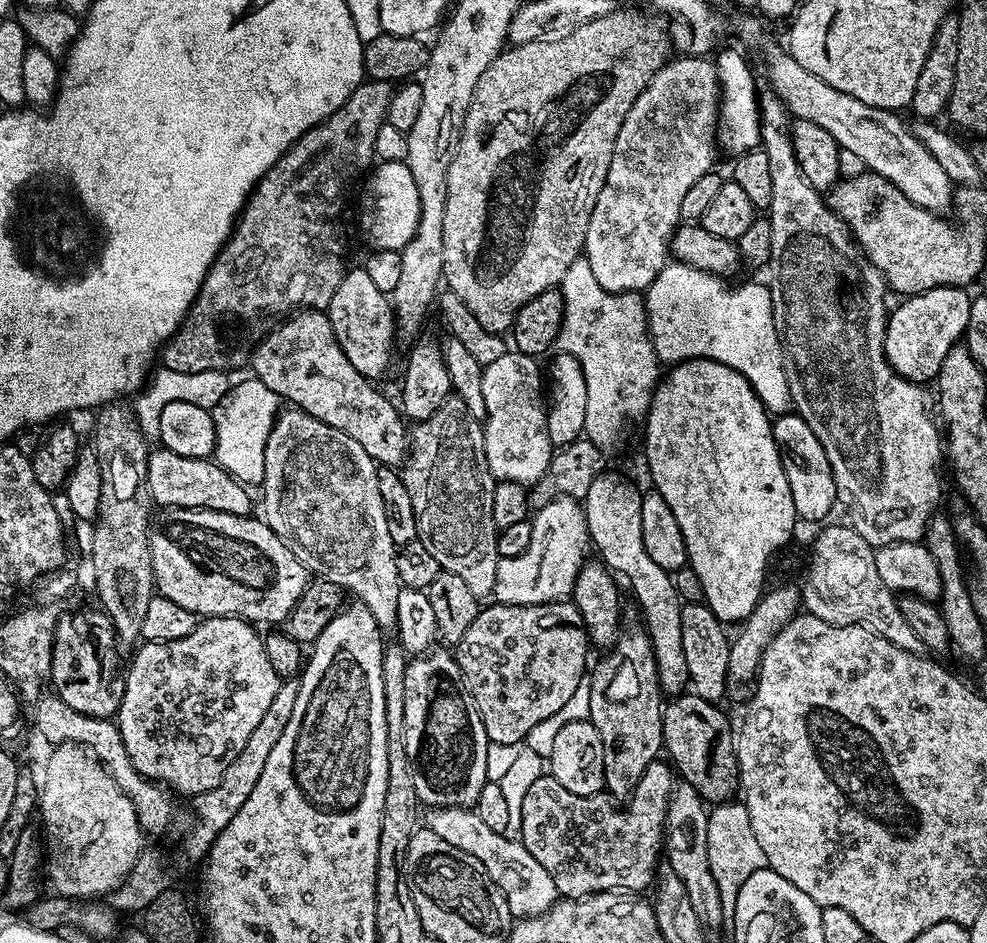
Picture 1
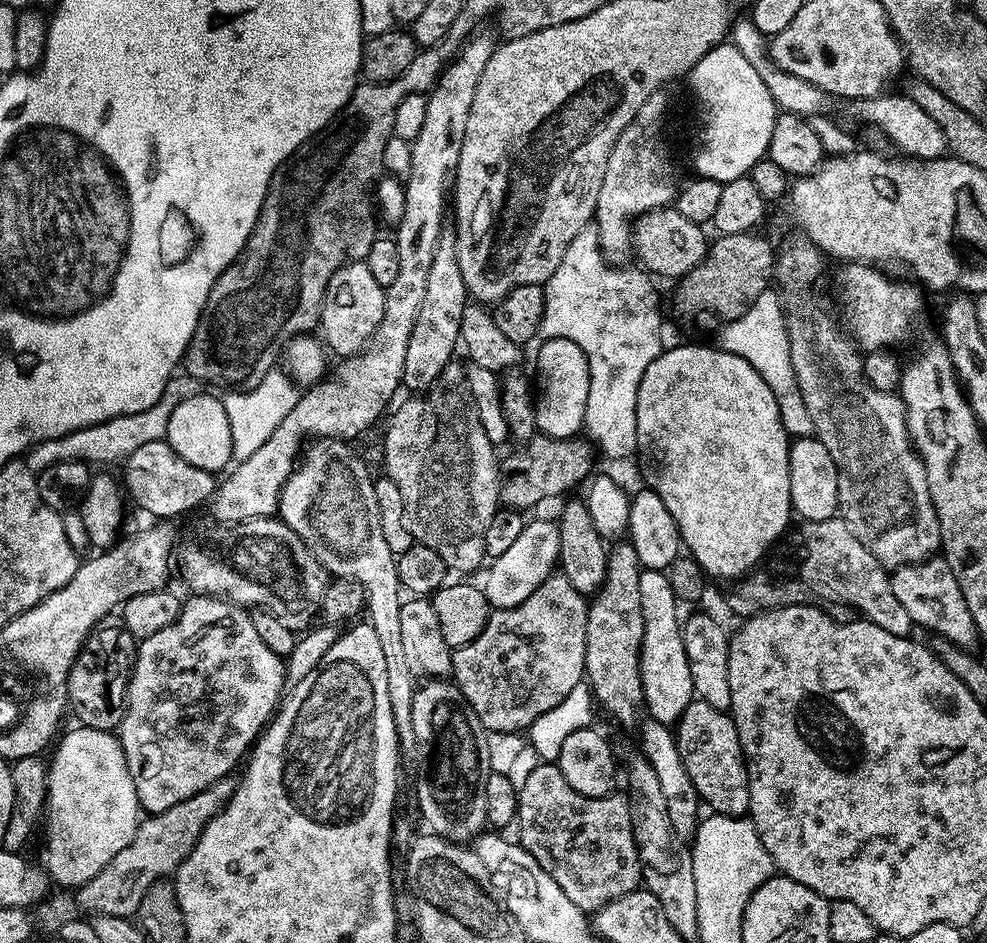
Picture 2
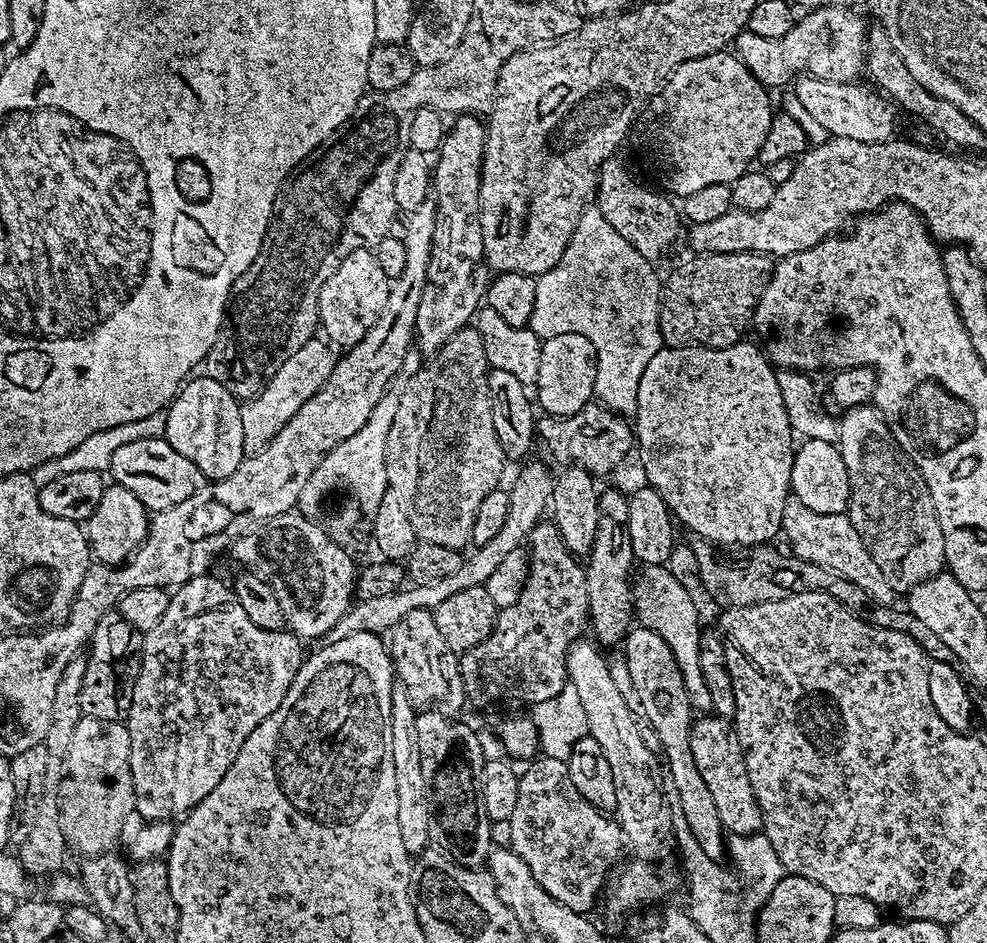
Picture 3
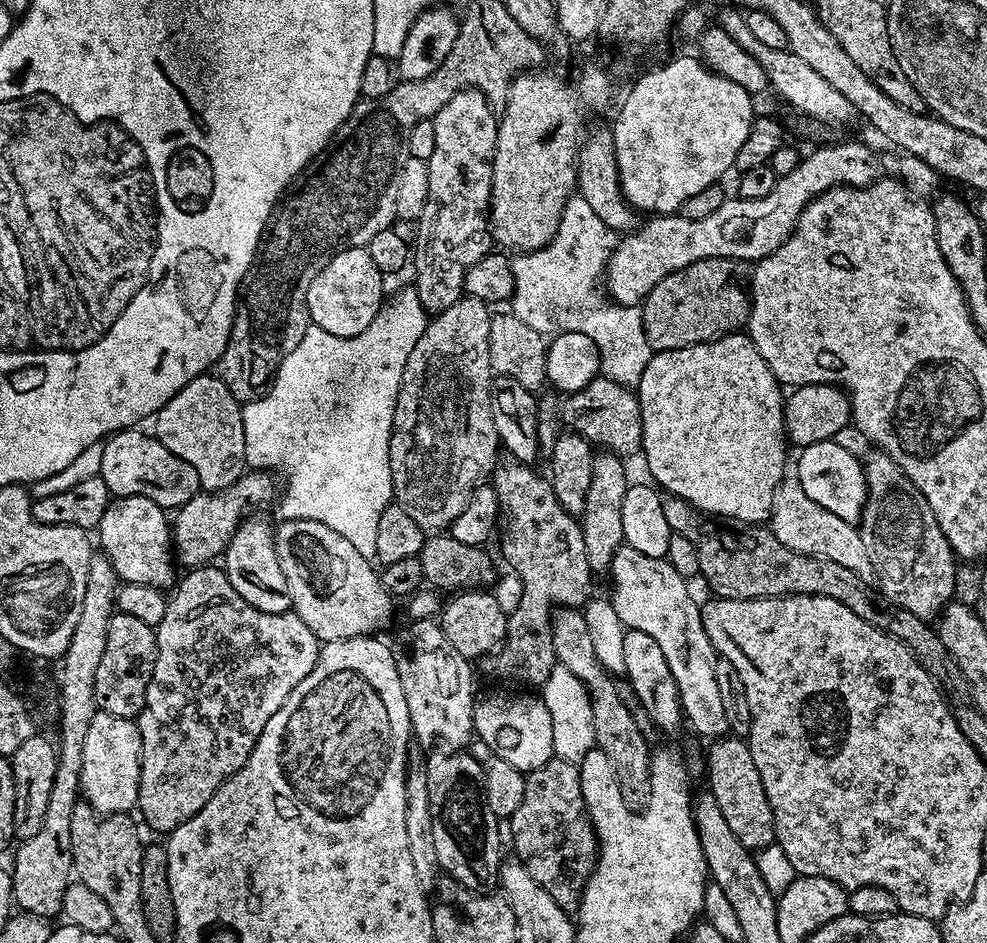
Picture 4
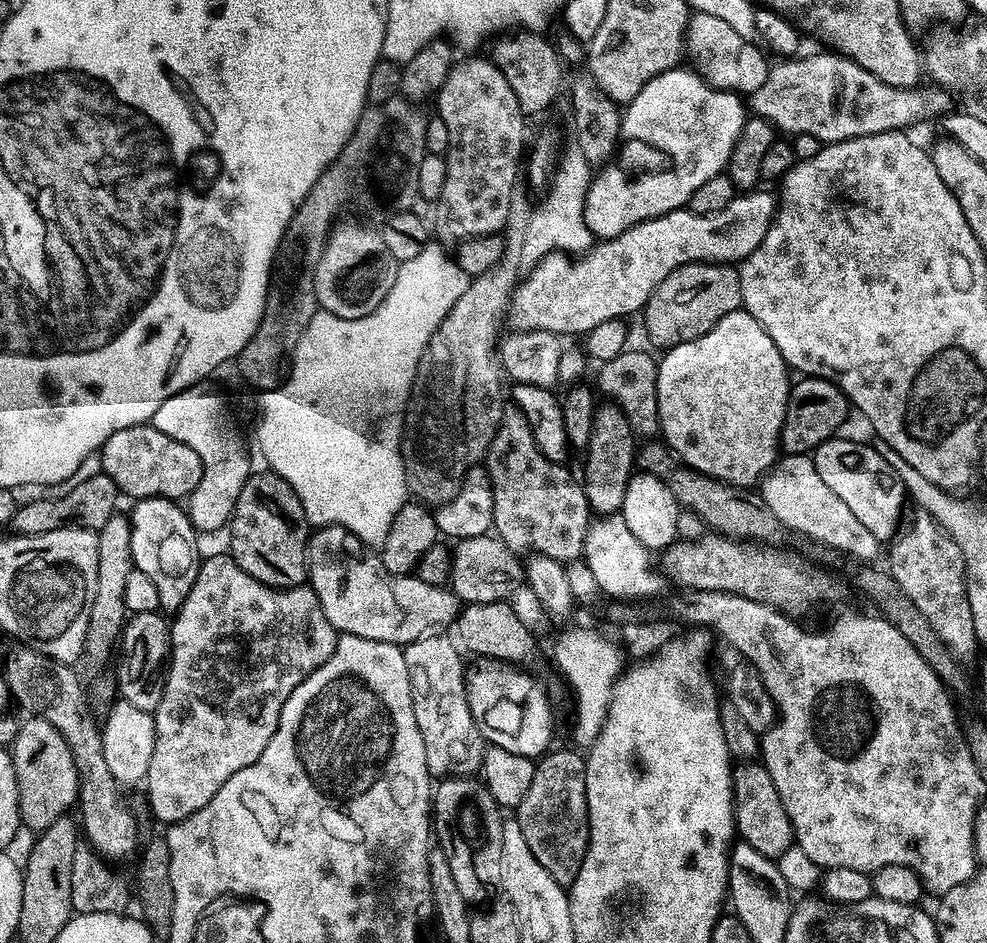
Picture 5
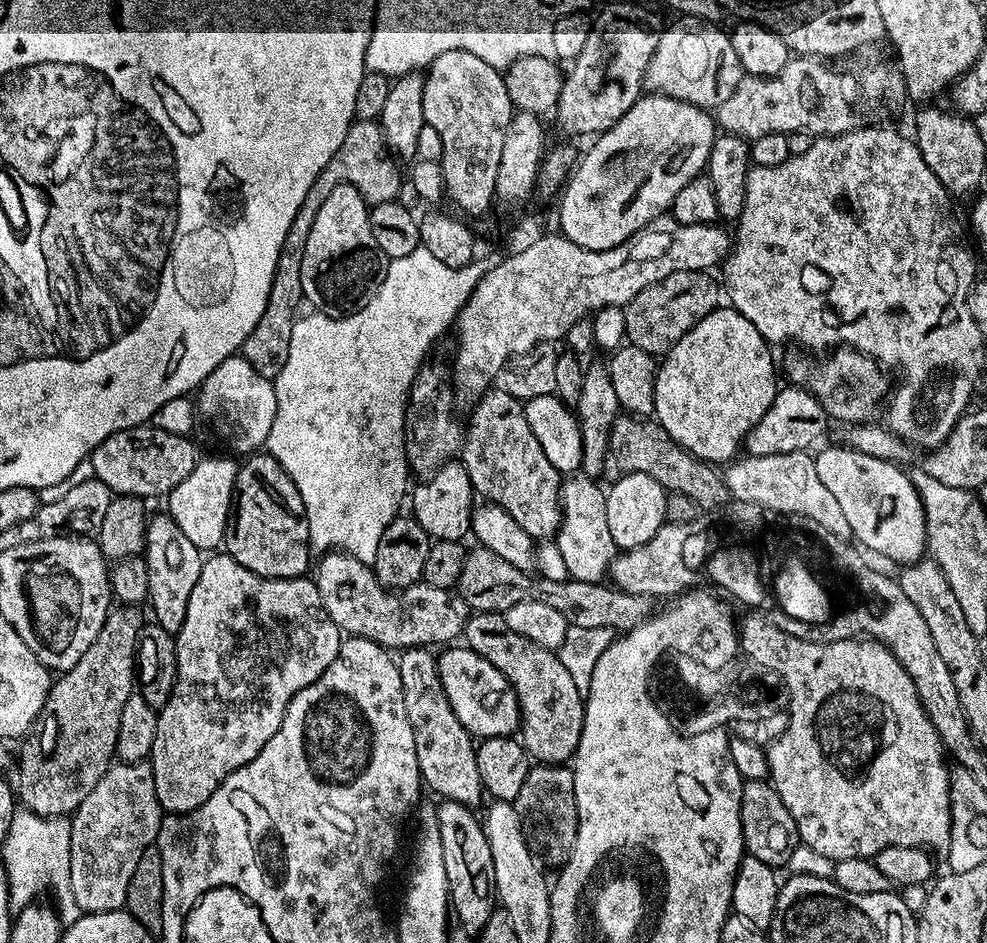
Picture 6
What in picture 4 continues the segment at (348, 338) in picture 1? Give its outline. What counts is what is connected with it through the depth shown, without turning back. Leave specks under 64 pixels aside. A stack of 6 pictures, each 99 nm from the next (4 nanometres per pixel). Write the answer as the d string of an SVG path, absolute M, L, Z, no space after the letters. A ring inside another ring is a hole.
M367 247L347 248L330 258L330 262L310 282L310 290L306 294L308 318L315 327L339 336L357 336L374 322L382 305L384 296L385 273L374 266L374 258Z

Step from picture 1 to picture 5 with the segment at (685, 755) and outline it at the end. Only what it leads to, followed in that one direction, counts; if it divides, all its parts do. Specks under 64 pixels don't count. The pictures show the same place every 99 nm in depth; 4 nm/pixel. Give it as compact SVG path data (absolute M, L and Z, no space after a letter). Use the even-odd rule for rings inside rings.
M752 762L741 763L739 765L741 768L733 767L730 772L732 777L732 818L734 821L734 832L743 843L750 845L754 850L758 850L758 854L769 858L778 858L785 850L793 847L792 824L788 821L788 815L782 806L779 794L776 792L774 782L764 768L763 763L748 763Z

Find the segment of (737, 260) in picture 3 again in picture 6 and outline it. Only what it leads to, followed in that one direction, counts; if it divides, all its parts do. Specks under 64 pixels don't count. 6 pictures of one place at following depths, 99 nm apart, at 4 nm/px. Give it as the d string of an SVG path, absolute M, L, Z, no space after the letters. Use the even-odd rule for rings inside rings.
M707 271L675 272L646 286L642 294L623 305L627 343L653 354L668 353L698 321L716 311L721 303L721 285L716 285L708 276L711 275Z

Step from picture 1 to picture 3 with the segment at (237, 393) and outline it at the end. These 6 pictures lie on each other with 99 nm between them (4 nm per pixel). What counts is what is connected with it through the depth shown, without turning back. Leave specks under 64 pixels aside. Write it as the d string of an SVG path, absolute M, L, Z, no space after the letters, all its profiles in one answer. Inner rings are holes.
M309 342L298 349L289 360L282 362L280 369L268 380L267 386L241 407L245 453L251 454L265 448L274 438L274 434L278 434L278 430L282 430L282 426L290 422L290 418L294 418L296 411L324 385L326 378L332 373L333 349L327 343L316 343Z

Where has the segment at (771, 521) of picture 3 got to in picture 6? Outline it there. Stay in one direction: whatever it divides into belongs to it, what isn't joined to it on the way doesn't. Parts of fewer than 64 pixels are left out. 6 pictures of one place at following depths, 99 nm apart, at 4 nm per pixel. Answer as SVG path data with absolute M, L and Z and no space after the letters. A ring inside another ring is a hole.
M720 306L706 314L706 318L698 321L659 361L654 382L656 423L662 425L678 446L699 460L707 460L716 466L731 461L741 451L746 434L758 418L766 414L770 402L776 397L776 368L768 351L770 345L763 334L735 308Z

